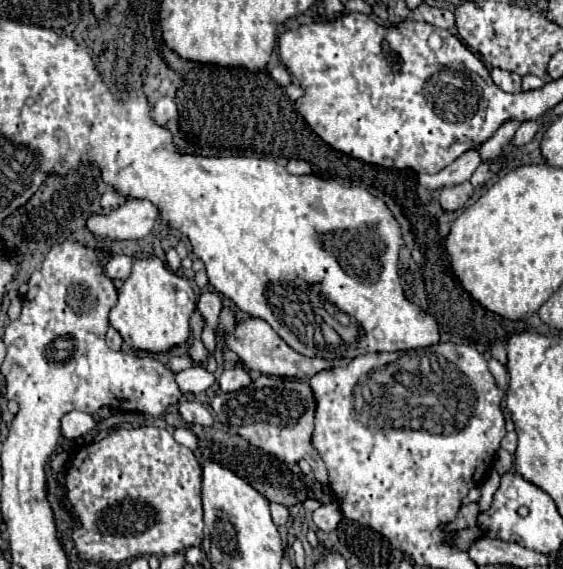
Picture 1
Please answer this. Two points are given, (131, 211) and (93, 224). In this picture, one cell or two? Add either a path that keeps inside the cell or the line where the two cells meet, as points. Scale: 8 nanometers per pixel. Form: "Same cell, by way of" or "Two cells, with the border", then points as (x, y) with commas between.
Same cell, by way of (112, 220)

